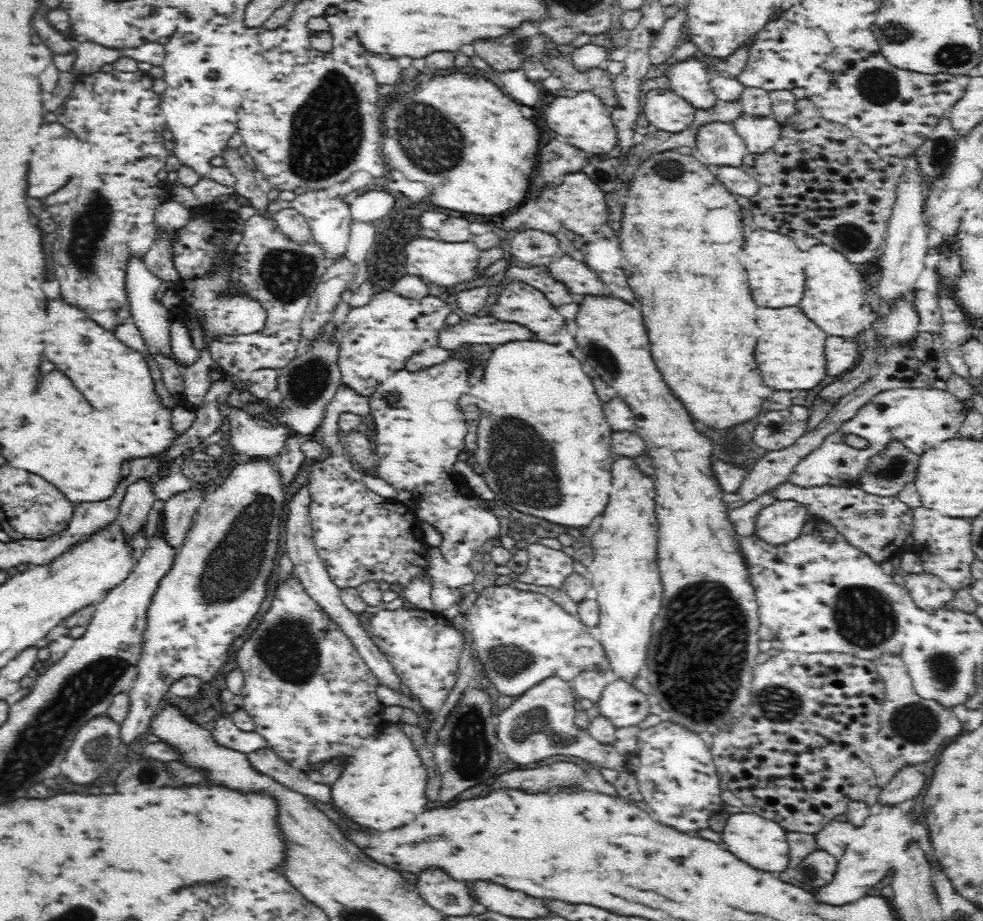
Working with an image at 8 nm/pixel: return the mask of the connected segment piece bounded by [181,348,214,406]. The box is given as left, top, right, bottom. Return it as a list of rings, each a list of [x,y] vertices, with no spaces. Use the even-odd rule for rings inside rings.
[[[207,348],[200,349],[198,358],[190,366],[181,368],[183,394],[190,406],[199,405],[210,386],[207,368],[214,360]]]

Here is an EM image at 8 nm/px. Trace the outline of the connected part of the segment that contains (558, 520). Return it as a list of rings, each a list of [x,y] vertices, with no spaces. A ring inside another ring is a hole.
[[[510,339],[493,345],[491,349],[482,374],[484,394],[476,400],[480,426],[476,450],[470,456],[482,468],[482,476],[498,500],[516,510],[568,528],[590,526],[594,516],[604,512],[608,490],[614,486],[609,475],[610,465],[614,462],[610,451],[613,432],[604,419],[603,403],[598,400],[590,377],[583,370],[583,363],[562,346],[536,339]]]

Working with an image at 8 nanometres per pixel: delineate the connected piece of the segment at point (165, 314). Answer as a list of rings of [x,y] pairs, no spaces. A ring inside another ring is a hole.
[[[129,258],[125,274],[125,287],[129,302],[129,311],[131,312],[129,321],[133,322],[139,328],[148,352],[152,355],[164,354],[164,356],[171,358],[169,348],[167,348],[167,344],[169,343],[169,334],[167,334],[167,318],[170,317],[170,312],[173,310],[162,306],[158,299],[158,296],[162,294],[166,285],[157,276],[154,276],[154,274],[149,272],[149,270],[144,266],[142,258]]]

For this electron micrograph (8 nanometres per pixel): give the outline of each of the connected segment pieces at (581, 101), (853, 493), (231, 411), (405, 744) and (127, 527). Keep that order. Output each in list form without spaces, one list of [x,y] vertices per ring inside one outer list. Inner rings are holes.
[[[584,91],[574,96],[558,96],[550,102],[544,100],[544,122],[560,136],[566,136],[566,142],[588,152],[588,154],[608,154],[616,147],[615,128],[610,120],[609,107],[591,92]]]
[[[782,483],[772,490],[775,500],[794,501],[801,504],[810,516],[819,516],[830,523],[842,538],[856,550],[864,552],[874,561],[882,563],[892,560],[902,544],[910,536],[912,507],[897,496],[878,496],[866,493],[853,486],[822,484],[822,486],[798,486]]]
[[[227,403],[219,406],[222,416],[232,425],[228,442],[234,456],[246,456],[250,461],[274,460],[283,450],[286,438],[294,436],[283,425],[258,419],[243,408],[235,408]]]
[[[386,724],[386,728],[388,729],[383,734],[374,738],[374,742],[370,742],[370,746],[354,750],[354,754],[342,754],[342,758],[331,758],[331,772],[342,772],[330,786],[330,800],[334,808],[354,824],[368,826],[370,830],[394,830],[416,818],[428,803],[424,798],[427,768],[414,748],[414,743],[397,724]],[[342,760],[347,764],[344,769],[341,767]]]
[[[138,478],[124,488],[124,496],[113,518],[114,530],[124,530],[125,534],[130,536],[145,526],[153,501],[153,486],[150,480],[151,478]]]

